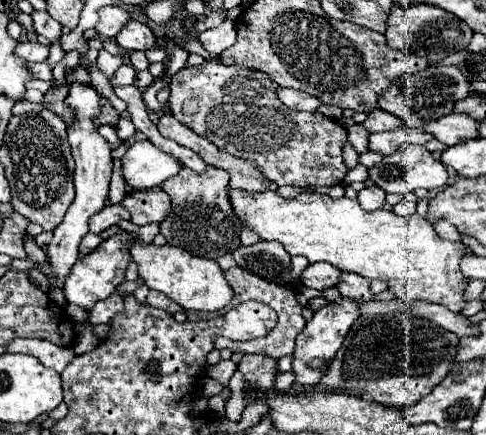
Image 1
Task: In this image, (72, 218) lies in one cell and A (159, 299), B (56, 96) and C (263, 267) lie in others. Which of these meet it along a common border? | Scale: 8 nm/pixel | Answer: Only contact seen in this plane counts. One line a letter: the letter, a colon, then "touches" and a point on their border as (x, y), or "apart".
A: apart
B: touches (70, 106)
C: apart

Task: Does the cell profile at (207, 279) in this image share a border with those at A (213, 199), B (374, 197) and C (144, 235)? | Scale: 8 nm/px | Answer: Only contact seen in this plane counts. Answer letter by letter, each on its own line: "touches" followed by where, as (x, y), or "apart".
A: touches (190, 252)
B: apart
C: touches (143, 242)

